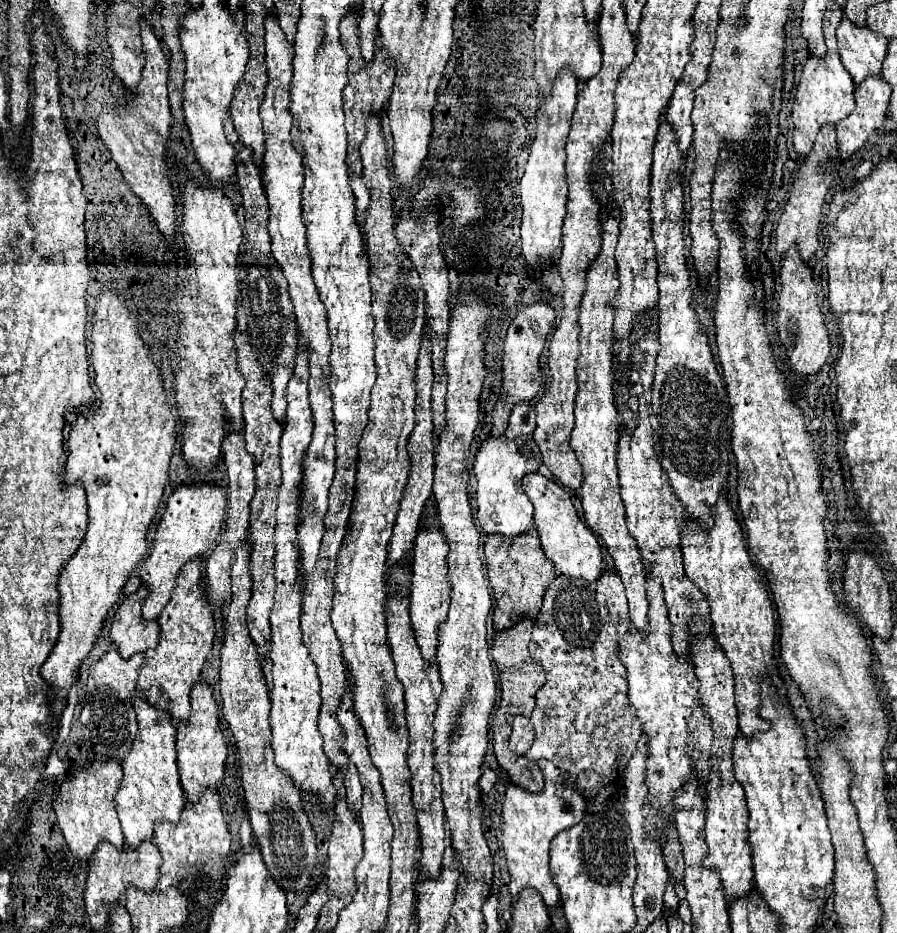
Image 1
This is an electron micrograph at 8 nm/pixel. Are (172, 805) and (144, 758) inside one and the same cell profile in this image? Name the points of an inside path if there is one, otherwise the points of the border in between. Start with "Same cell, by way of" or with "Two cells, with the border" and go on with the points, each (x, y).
Same cell, by way of (171, 781)

